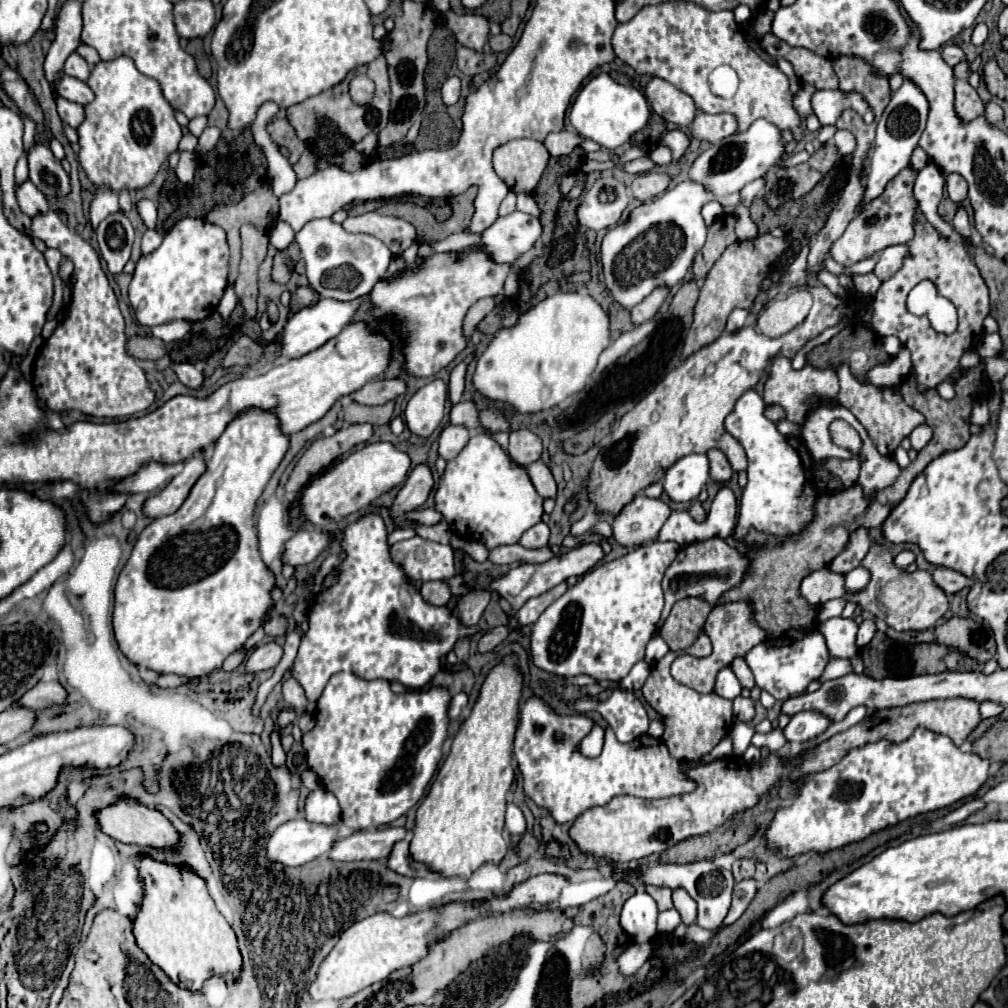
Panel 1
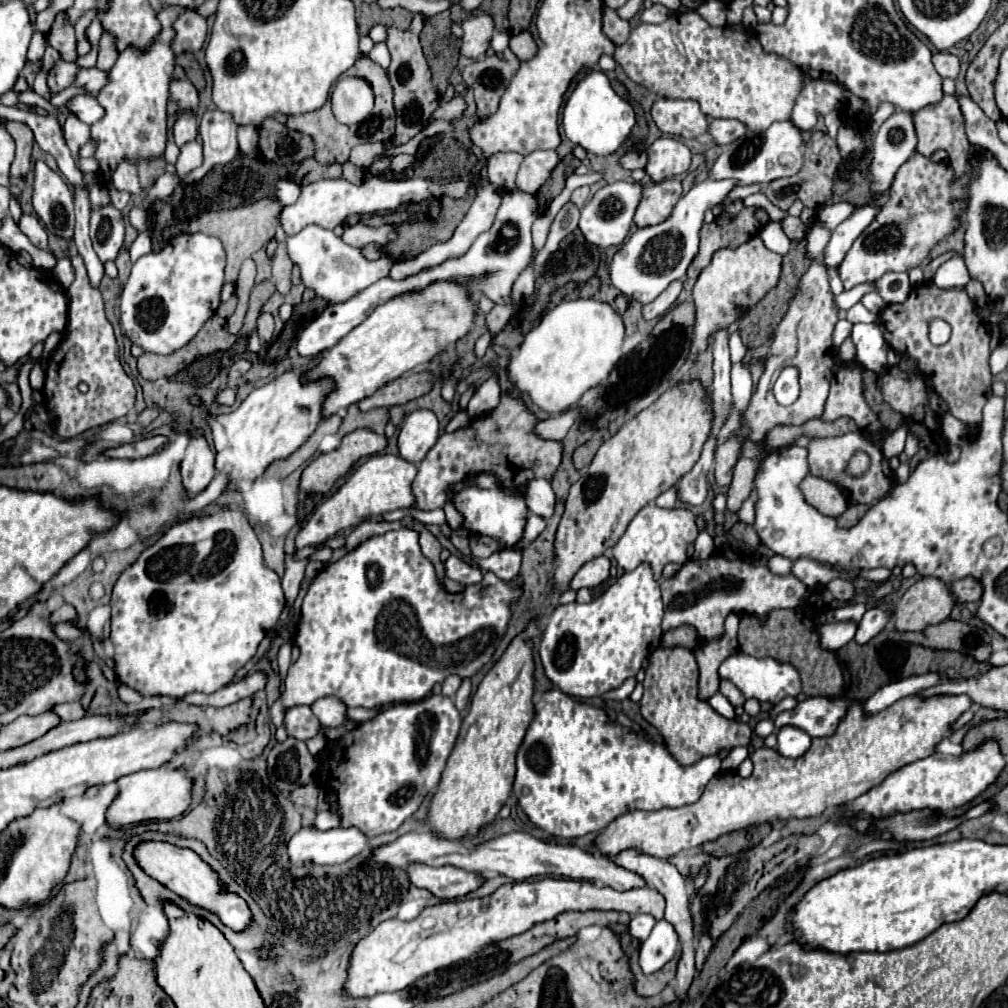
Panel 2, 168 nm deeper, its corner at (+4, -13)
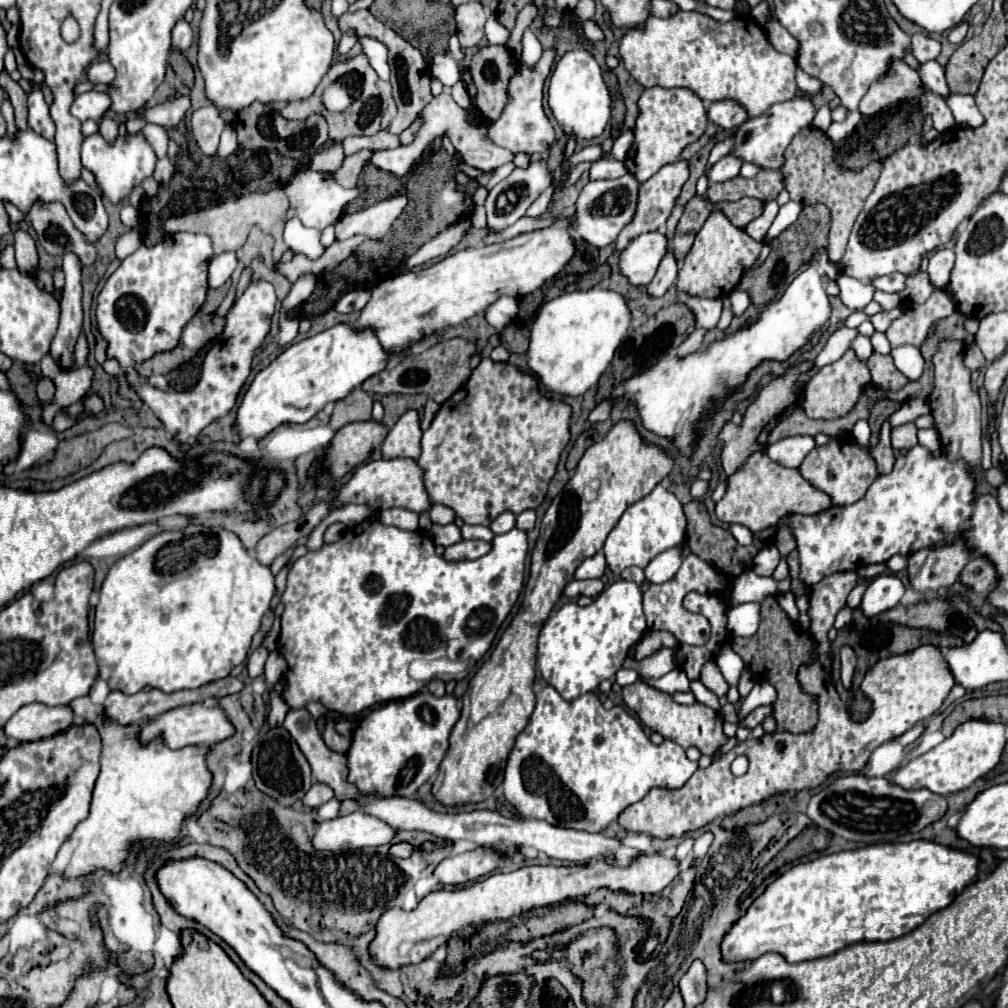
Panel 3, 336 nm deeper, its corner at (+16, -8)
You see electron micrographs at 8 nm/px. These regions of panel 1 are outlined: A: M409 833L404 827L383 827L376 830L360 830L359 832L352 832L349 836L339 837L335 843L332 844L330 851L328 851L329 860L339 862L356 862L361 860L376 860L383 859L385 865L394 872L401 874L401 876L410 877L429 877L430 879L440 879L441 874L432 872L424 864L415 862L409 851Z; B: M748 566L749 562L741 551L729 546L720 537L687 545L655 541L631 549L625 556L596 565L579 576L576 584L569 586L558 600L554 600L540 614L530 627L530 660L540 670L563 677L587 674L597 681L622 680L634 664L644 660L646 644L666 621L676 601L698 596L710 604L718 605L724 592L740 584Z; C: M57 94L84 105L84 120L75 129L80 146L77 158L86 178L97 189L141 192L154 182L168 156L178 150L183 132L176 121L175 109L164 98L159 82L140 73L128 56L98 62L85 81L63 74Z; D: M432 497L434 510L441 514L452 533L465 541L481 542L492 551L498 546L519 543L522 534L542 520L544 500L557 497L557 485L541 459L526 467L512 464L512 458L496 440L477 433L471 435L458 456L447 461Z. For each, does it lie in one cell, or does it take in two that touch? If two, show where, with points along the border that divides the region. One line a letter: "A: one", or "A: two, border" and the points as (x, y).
A: two, border (407, 838), (398, 840), (390, 848), (390, 853), (383, 859)
B: two, border (681, 545), (663, 571), (660, 586), (664, 602), (659, 620), (656, 623), (658, 627)
C: two, border (85, 81), (91, 89), (93, 97), (84, 105)
D: two, border (526, 467), (533, 487), (544, 499)

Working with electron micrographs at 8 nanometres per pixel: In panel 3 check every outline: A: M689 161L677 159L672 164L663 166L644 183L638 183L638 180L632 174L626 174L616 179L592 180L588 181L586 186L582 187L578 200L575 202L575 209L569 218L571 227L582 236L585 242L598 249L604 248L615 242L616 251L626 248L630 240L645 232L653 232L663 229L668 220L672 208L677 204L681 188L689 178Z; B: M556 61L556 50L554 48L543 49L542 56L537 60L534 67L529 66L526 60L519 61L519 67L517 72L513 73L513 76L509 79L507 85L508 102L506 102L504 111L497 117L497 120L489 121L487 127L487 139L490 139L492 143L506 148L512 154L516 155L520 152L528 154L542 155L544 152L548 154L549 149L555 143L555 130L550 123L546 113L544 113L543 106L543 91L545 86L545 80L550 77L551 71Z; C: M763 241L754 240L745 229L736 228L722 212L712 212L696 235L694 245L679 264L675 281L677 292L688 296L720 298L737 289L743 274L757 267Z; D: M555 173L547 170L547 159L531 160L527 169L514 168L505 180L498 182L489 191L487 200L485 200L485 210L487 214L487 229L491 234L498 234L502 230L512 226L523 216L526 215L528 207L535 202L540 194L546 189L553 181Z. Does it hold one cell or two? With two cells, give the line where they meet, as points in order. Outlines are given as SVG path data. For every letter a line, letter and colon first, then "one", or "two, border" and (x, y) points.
A: two, border (639, 183), (635, 211), (631, 219), (617, 234), (615, 241)
B: one
C: one
D: one

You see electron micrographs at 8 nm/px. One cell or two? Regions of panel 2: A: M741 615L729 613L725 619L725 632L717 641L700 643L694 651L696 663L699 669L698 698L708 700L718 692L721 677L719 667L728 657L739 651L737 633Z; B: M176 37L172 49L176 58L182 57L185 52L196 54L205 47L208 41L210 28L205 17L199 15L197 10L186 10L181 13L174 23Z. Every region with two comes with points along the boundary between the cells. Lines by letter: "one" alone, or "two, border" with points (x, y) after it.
A: one
B: one

